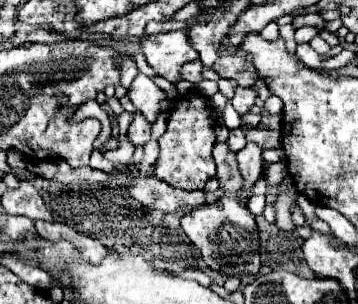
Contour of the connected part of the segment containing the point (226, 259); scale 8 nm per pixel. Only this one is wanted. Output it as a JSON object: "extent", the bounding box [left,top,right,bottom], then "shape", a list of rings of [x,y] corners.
{"extent":[182,193,262,277],"shape":[[[224,193],[216,203],[196,207],[182,217],[182,229],[188,239],[200,249],[204,263],[212,271],[224,273],[224,277],[256,275],[262,267],[260,261],[260,239],[254,215],[246,203],[240,203],[240,193]]]}

